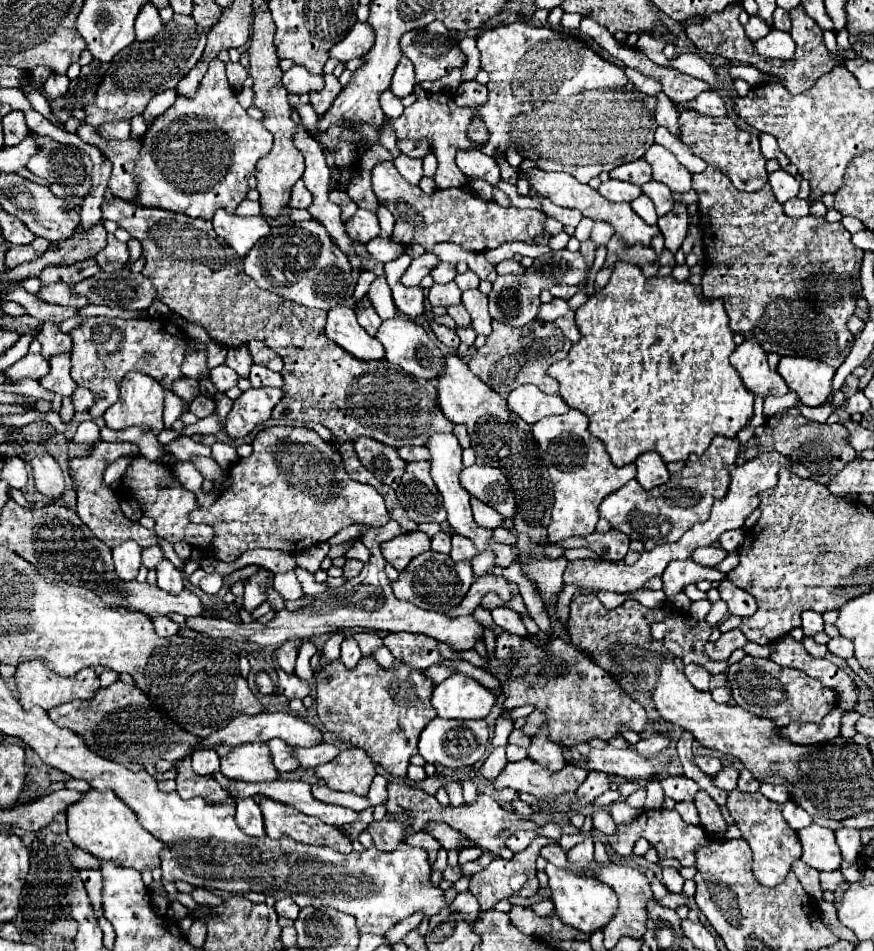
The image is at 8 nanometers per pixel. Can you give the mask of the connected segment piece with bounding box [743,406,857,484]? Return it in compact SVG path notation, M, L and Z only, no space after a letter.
M797 406L767 418L765 434L753 436L747 442L743 456L745 456L745 460L751 460L761 452L773 452L773 450L791 458L793 474L799 474L801 478L813 478L821 484L827 484L827 480L831 476L835 476L841 466L845 466L849 460L853 460L857 456L853 446L849 444L849 430L843 424L839 424L839 422L837 424L819 424L819 422L807 420L801 416Z

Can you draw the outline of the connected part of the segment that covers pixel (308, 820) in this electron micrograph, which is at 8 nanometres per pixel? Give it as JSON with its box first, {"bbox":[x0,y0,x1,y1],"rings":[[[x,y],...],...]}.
{"bbox":[261,798,353,854],"rings":[[[261,798],[261,810],[265,818],[265,832],[269,838],[287,836],[303,844],[327,846],[343,854],[349,854],[353,850],[351,840],[339,828],[329,826],[319,818],[307,816],[293,806],[275,802],[271,798]]]}

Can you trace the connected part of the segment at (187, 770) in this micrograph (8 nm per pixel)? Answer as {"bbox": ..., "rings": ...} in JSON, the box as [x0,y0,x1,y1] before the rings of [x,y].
{"bbox":[175,758,229,804],"rings":[[[185,758],[183,762],[179,762],[179,766],[175,766],[177,770],[177,792],[181,798],[209,798],[207,802],[211,804],[223,804],[229,794],[211,778],[211,776],[199,776],[191,770],[191,758]]]}

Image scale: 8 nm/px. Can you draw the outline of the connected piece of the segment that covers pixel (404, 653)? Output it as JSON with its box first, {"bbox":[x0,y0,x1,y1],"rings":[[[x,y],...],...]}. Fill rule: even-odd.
{"bbox":[383,632,441,670],"rings":[[[395,632],[395,634],[387,634],[383,638],[383,642],[397,660],[401,660],[413,668],[419,668],[419,670],[439,664],[439,660],[441,660],[441,656],[435,648],[435,640],[427,638],[423,634]]]}

